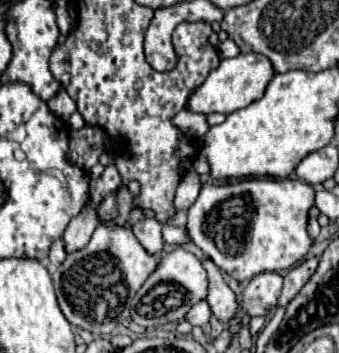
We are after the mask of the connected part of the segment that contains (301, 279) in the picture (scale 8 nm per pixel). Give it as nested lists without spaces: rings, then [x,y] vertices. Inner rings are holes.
[[[309,258],[303,260],[301,264],[297,264],[295,268],[291,268],[285,274],[285,284],[283,284],[283,292],[279,296],[279,304],[277,306],[287,306],[295,294],[307,284],[307,280],[313,276],[313,272],[317,270],[317,258]]]

